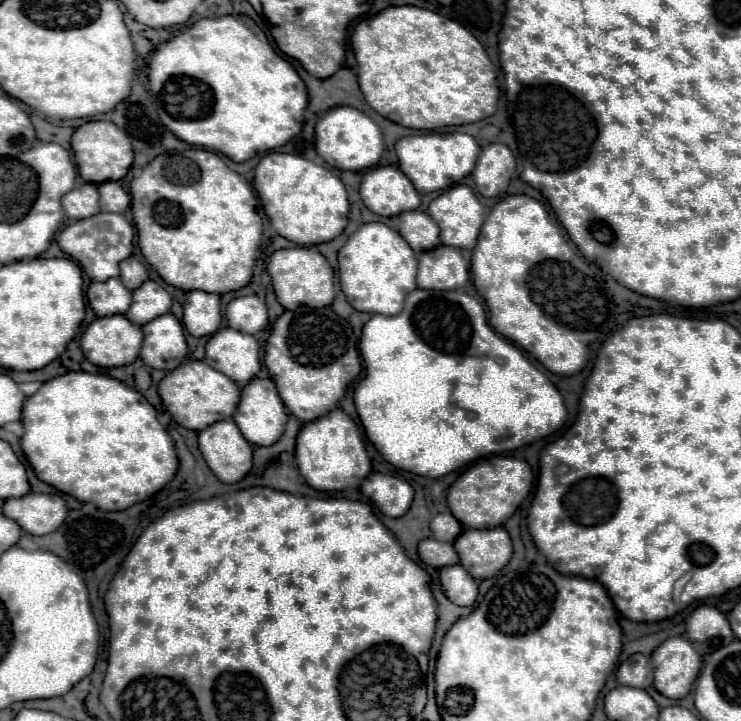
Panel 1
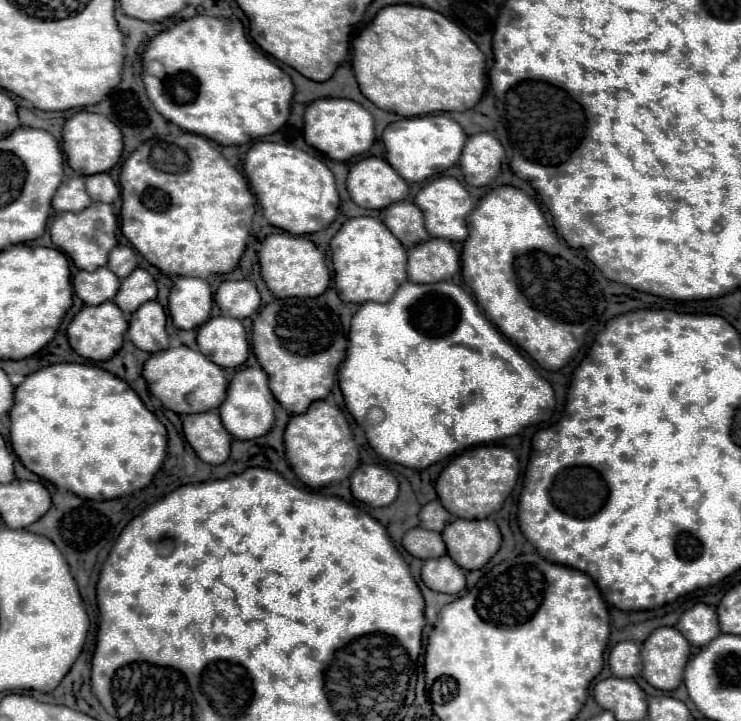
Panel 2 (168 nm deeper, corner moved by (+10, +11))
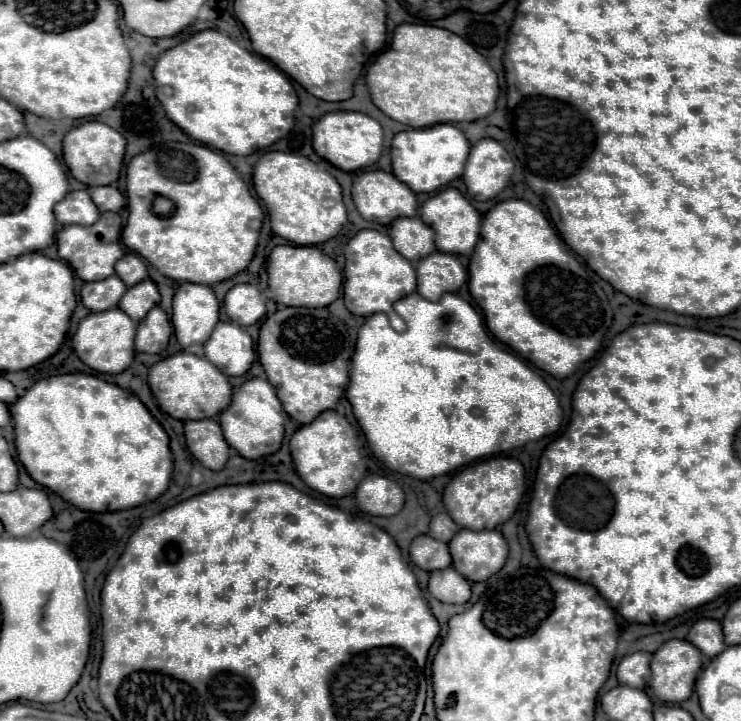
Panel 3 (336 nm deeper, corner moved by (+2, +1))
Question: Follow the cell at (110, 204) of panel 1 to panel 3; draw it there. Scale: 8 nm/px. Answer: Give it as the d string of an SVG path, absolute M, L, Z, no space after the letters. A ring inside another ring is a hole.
M98 186L98 188L90 188L88 192L100 212L106 212L106 210L120 212L124 208L124 196L114 186Z

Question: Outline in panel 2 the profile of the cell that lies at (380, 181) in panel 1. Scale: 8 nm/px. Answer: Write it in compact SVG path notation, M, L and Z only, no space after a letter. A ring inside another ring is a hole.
M368 156L352 164L346 184L350 198L358 206L372 210L382 210L408 196L408 184L378 156Z

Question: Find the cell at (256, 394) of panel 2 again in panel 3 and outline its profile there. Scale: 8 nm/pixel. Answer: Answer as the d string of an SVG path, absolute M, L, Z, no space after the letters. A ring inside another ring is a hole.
M250 378L240 388L236 388L230 406L220 412L218 420L224 440L246 460L258 460L262 456L274 454L284 438L284 408L276 396L274 386L264 378Z

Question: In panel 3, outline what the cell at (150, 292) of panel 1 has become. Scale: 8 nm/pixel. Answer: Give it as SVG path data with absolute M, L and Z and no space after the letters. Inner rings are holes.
M142 280L126 290L124 298L120 300L120 308L134 322L140 322L140 318L144 318L144 314L148 314L148 310L152 310L158 302L160 302L160 294L156 284L152 280Z

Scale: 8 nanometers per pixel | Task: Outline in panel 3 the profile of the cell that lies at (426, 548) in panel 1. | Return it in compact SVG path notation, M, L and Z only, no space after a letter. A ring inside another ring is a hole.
M426 534L416 536L410 544L410 558L412 562L422 570L442 570L452 564L452 558L448 554L448 544L440 542L436 538L430 538Z

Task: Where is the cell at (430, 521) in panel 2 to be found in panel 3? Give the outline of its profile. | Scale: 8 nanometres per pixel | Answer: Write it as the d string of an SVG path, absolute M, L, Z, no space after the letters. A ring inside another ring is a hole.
M442 512L442 514L436 514L434 518L432 518L432 522L430 522L430 536L432 538L436 538L436 540L440 540L440 542L450 542L452 540L452 536L456 534L460 530L460 526L456 526L456 522L452 522L452 518L446 514L446 512Z

